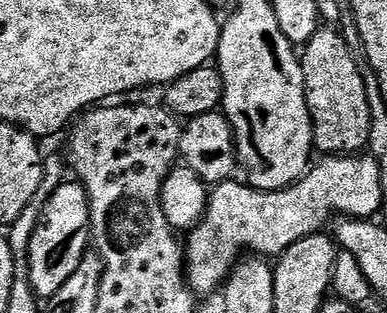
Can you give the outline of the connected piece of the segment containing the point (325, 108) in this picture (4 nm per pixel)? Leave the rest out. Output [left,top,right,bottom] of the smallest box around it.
[301,27,371,154]

